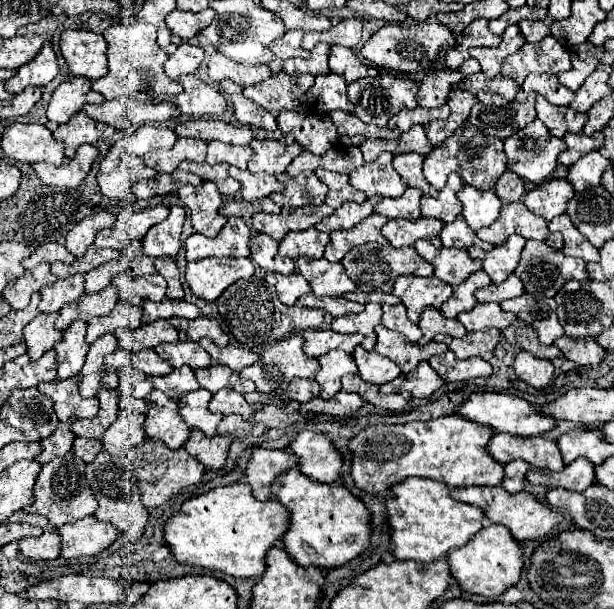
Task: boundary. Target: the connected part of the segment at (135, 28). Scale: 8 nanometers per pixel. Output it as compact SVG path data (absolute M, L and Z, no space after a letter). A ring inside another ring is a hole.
M135 22L135 24L117 24L105 30L107 40L107 60L109 72L93 82L93 90L101 92L105 101L119 96L133 96L137 100L151 100L157 94L179 94L183 92L177 80L171 80L163 72L163 64L169 58L165 50L159 48L155 40L155 26Z

